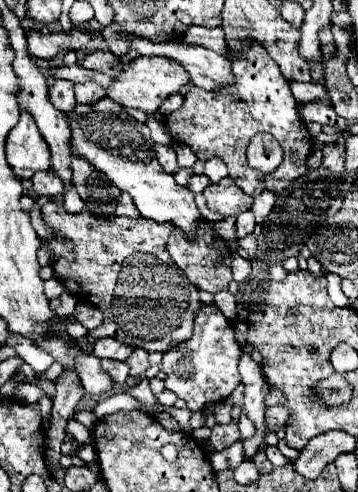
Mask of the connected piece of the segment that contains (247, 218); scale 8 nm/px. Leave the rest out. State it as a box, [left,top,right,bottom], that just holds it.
[235,212,255,240]

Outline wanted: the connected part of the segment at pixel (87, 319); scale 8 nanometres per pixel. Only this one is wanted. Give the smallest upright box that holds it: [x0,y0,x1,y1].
[75,304,103,330]

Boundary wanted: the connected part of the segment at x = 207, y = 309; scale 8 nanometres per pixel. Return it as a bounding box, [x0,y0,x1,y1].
[161,306,241,410]

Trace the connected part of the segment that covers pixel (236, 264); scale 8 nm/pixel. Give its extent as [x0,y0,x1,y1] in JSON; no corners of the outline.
[231,254,251,282]

